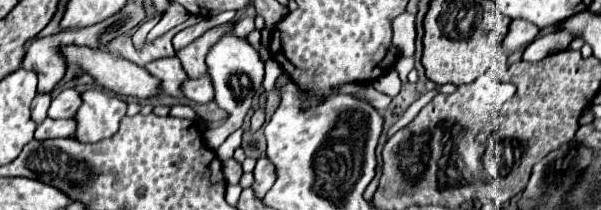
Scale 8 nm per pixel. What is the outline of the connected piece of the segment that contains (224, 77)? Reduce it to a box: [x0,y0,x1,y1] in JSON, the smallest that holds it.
[204,34,264,150]

